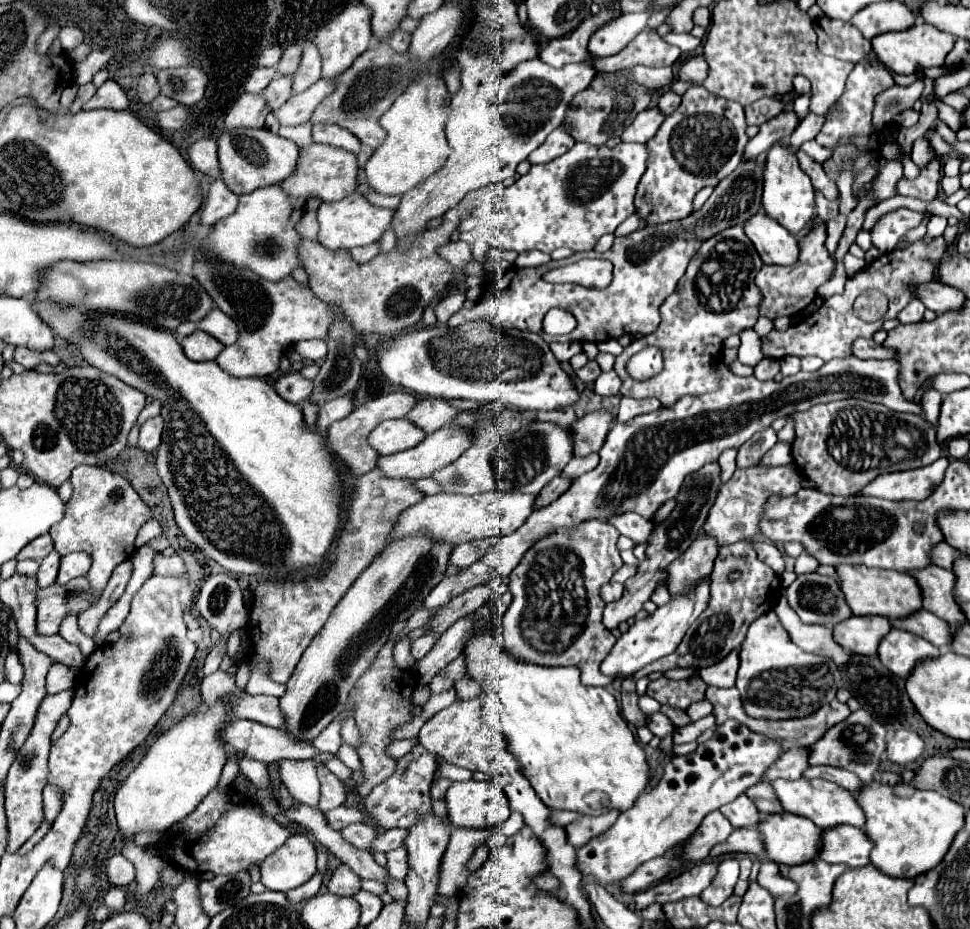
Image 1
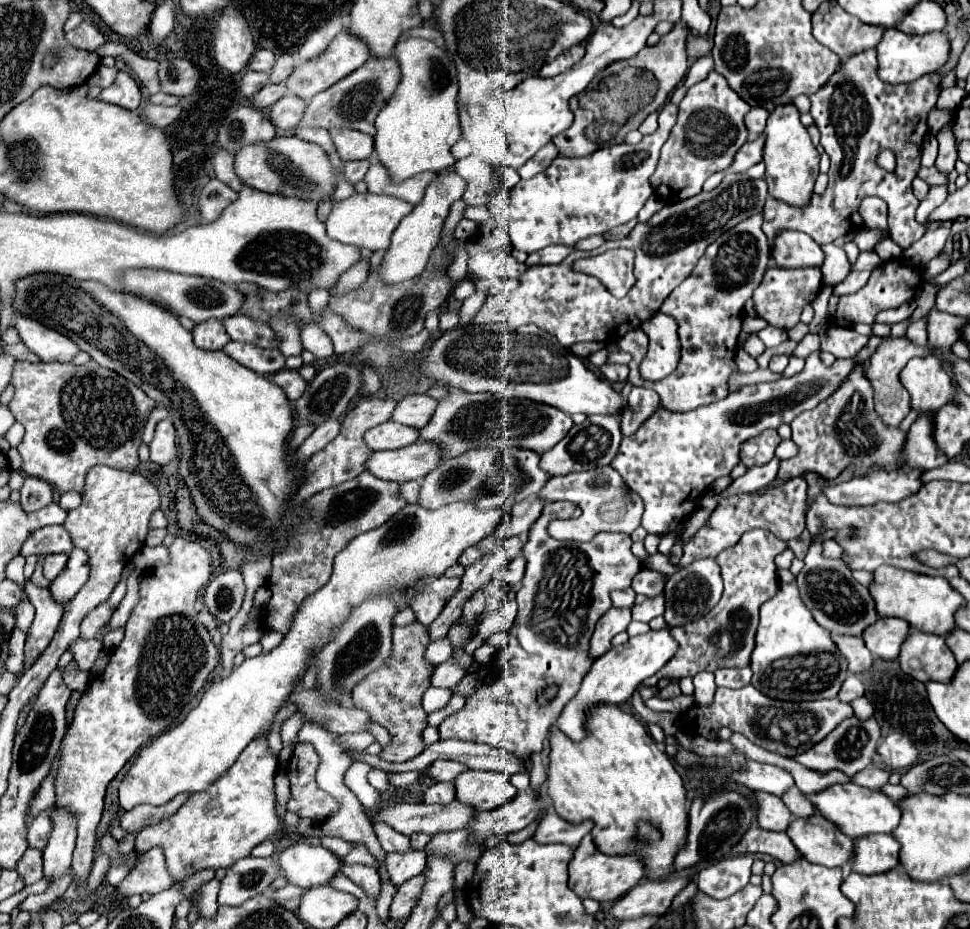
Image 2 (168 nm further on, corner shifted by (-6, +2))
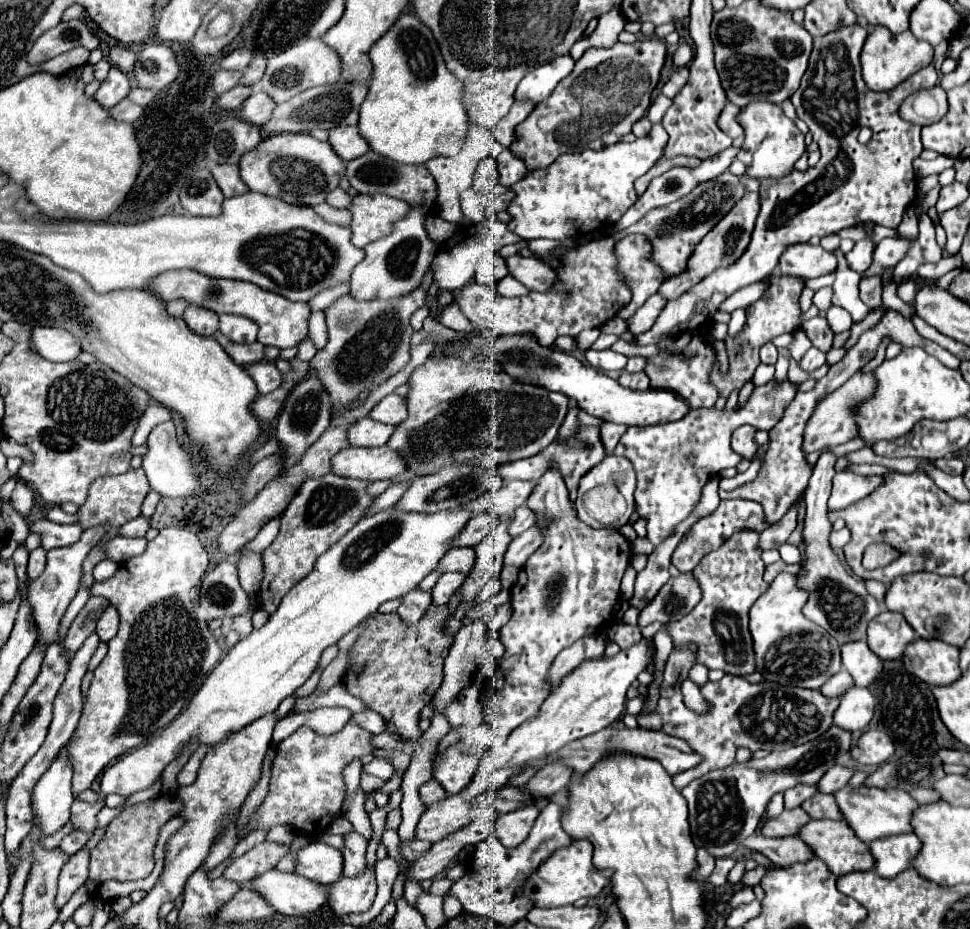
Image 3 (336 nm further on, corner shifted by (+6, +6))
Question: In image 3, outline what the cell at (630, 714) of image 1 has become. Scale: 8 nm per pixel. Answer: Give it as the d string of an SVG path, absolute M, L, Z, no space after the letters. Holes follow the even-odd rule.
M739 531L717 551L707 553L695 567L693 577L703 591L703 599L695 609L677 623L671 623L675 645L695 641L699 645L697 663L709 669L721 669L731 675L749 675L755 671L755 651L749 633L749 609L767 591L763 581L765 565L761 561L759 535L755 531Z

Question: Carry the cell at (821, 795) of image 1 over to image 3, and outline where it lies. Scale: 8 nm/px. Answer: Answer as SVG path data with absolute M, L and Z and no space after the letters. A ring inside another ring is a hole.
M843 787L843 789L835 791L835 797L837 797L839 809L845 815L847 823L853 827L853 831L865 843L871 843L871 841L883 839L883 837L891 837L891 835L913 833L911 817L919 809L919 801L915 801L907 791L899 791L899 789L883 791L883 789L875 789L875 787L857 787L857 789Z

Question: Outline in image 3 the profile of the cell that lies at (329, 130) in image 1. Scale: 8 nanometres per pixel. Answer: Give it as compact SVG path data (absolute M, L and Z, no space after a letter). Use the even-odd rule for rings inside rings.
M355 125L335 127L329 131L329 143L333 145L335 153L343 161L357 159L369 151L369 143L359 135L359 129Z

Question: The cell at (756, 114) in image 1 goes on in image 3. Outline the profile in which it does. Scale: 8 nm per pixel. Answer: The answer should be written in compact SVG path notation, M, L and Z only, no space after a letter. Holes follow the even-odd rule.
M727 103L719 115L719 127L723 133L727 133L731 139L737 139L743 135L743 127L737 123L735 115L739 113L739 107L735 107L733 103Z

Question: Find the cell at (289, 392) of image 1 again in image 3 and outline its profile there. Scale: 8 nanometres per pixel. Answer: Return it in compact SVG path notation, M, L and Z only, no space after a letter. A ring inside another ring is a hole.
M259 361L259 363L253 363L253 365L247 365L245 371L251 375L251 379L255 381L257 385L257 391L261 395L269 393L269 391L275 391L279 385L281 385L281 373L279 369L269 363L269 361Z

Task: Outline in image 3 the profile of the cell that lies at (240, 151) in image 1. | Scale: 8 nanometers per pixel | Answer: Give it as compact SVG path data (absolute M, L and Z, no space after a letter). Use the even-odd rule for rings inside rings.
M279 133L259 143L253 151L245 153L239 161L241 179L251 191L279 197L295 205L323 203L329 191L339 187L345 173L345 161L333 151L327 141L319 141L309 133Z

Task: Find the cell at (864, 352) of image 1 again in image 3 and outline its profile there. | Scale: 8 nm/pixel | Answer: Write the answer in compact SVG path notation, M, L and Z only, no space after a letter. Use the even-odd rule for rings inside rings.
M813 317L801 323L801 331L807 335L807 339L813 343L813 347L821 349L821 351L829 351L831 343L833 343L833 331L827 325L827 321L823 317Z

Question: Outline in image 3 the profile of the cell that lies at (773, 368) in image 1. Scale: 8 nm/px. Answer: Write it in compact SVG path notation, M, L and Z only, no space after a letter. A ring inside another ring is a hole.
M765 343L765 345L761 347L761 363L765 363L765 365L775 365L777 357L779 357L779 353L777 353L777 347L775 347L773 343Z

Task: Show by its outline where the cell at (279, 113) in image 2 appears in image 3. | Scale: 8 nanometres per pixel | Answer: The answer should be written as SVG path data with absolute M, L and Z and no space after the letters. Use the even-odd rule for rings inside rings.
M257 89L243 101L243 107L239 109L239 119L261 127L265 121L269 121L273 109L275 109L275 101L267 97L267 93Z

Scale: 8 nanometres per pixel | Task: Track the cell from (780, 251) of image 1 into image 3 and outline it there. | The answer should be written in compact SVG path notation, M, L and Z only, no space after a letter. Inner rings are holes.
M797 243L787 247L779 259L781 275L791 275L799 279L813 279L821 275L835 273L837 257L825 251L821 245Z

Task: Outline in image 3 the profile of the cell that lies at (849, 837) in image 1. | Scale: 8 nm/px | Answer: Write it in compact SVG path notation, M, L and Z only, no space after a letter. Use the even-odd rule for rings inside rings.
M913 833L885 837L875 843L869 843L875 857L875 873L881 877L895 877L899 871L911 867L913 859L919 853L921 839Z

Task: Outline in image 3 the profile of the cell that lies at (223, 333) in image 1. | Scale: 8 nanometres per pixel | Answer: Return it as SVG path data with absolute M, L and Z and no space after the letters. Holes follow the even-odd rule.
M221 315L219 329L227 339L235 343L253 343L257 341L257 331L259 331L259 327L255 327L251 319L239 315Z

